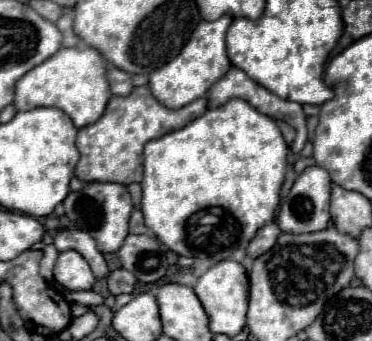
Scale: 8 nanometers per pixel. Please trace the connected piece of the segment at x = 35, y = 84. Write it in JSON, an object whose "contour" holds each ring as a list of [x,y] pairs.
{"contour":[[[60,48],[52,58],[26,72],[16,84],[16,110],[32,110],[38,106],[54,106],[64,110],[76,128],[94,124],[106,110],[110,100],[110,84],[106,62],[96,48]]]}

